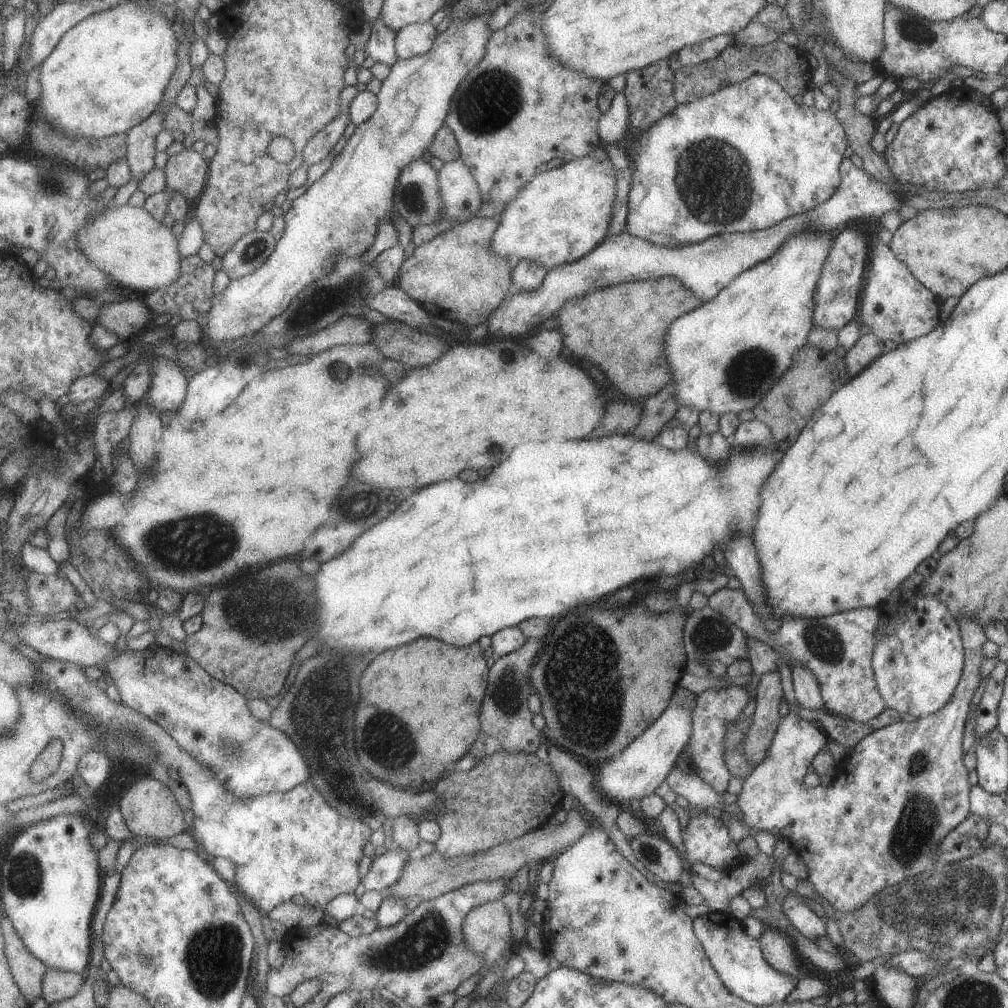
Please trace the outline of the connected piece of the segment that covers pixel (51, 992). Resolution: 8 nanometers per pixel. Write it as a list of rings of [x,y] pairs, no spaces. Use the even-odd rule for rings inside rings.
[[[50,968],[44,978],[43,998],[50,1005],[73,998],[83,988],[86,975]]]

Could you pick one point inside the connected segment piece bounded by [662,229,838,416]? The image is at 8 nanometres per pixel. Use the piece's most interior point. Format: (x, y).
(724, 355)

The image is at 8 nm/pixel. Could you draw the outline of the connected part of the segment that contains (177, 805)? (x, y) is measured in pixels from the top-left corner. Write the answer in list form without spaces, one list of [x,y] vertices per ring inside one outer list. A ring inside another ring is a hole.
[[[151,775],[132,785],[120,799],[119,805],[129,828],[136,836],[150,836],[164,841],[165,838],[173,838],[181,832],[187,832],[185,814],[179,799],[170,786]]]

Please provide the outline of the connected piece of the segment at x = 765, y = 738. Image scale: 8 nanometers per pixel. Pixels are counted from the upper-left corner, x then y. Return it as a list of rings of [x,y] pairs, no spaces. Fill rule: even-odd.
[[[776,670],[760,676],[756,686],[756,706],[753,708],[752,723],[744,736],[744,753],[755,766],[762,762],[775,734],[778,721],[777,706],[781,702],[782,686]]]

